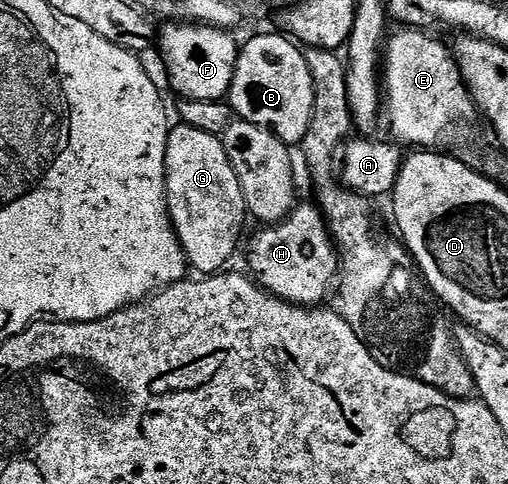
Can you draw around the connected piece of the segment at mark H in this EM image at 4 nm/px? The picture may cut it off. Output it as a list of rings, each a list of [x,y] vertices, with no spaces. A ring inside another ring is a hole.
[[[299,202],[281,223],[261,228],[262,232],[250,243],[249,274],[275,299],[314,309],[325,304],[322,302],[329,291],[331,294],[340,271],[340,260],[321,210],[310,203]]]

